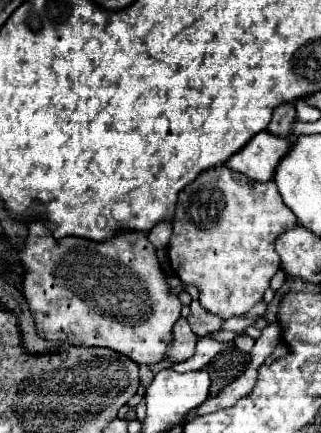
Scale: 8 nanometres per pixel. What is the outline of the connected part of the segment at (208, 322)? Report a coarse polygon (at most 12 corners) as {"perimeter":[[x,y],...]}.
{"perimeter":[[198,300],[190,304],[190,328],[200,338],[218,332],[222,318],[206,312]]}

